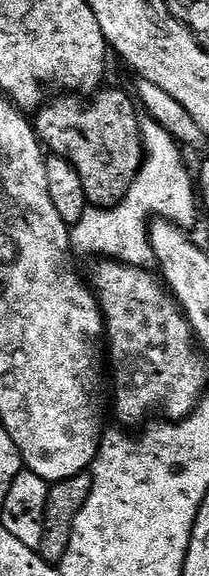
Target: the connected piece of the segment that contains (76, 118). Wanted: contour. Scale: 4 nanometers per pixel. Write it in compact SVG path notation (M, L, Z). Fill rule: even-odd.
M106 90L87 98L87 103L82 97L58 97L62 99L47 102L37 112L36 134L53 154L67 159L72 169L80 173L87 204L109 208L120 203L136 181L143 147L139 104L122 91Z

